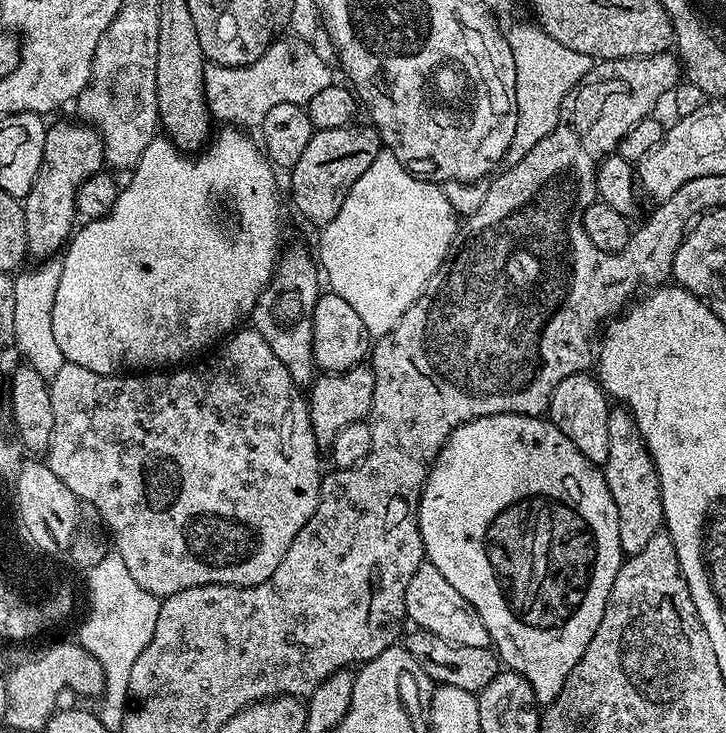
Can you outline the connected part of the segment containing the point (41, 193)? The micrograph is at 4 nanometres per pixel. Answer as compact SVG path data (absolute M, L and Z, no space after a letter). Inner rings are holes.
M60 120L57 124L47 125L42 166L38 166L38 178L34 178L30 194L22 201L26 214L28 256L32 258L37 256L37 261L40 262L55 257L67 245L78 224L76 215L78 186L82 186L86 178L90 178L105 167L104 143L99 132L91 124L75 123Z

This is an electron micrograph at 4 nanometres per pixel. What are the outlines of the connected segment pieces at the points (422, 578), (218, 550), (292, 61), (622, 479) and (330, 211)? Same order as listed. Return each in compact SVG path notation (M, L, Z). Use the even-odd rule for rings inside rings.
M427 562L420 564L418 570L414 570L414 578L410 578L410 586L406 586L404 595L404 610L409 621L412 620L417 629L432 632L438 638L446 639L452 644L462 646L489 647L492 643L486 626L482 626L482 618L478 618L475 610L468 605L466 598L442 578L438 566Z
M255 330L240 331L233 331L219 345L221 348L197 368L188 369L188 366L184 366L179 370L152 370L147 374L107 376L94 374L94 370L86 370L86 366L65 362L62 370L50 377L50 402L54 402L54 438L50 438L46 462L50 470L54 470L54 474L58 474L62 482L66 482L77 501L96 508L97 514L104 519L105 526L112 531L115 551L122 562L126 562L126 570L130 570L136 586L150 590L153 598L173 596L182 590L203 584L233 584L239 588L249 588L266 582L266 578L270 578L270 574L278 570L278 562L282 562L286 550L290 550L290 542L294 542L298 530L302 530L302 526L310 522L320 501L322 452L312 433L308 401L303 395L300 397L301 389L294 378L290 378L290 370L286 370L286 366L278 362L266 338L262 338L262 334Z
M273 41L258 61L245 67L210 64L204 70L204 97L209 112L221 123L248 130L257 129L271 107L283 103L307 105L319 91L334 82L331 68L309 41Z
M616 406L608 413L608 425L610 426L610 454L608 460L602 466L606 486L610 486L610 494L614 498L614 506L618 506L618 534L620 545L625 557L638 554L646 550L646 542L657 536L662 530L664 511L662 510L662 494L660 493L660 479L656 462L648 453L648 445L644 443L642 434L634 422L631 412L623 406Z
M353 122L338 130L313 131L310 146L306 146L302 158L298 158L290 170L292 200L297 210L315 226L329 224L334 214L342 210L342 202L350 186L354 186L354 182L366 174L366 166L370 166L370 162L374 162L382 151L379 132L367 123L360 123Z

